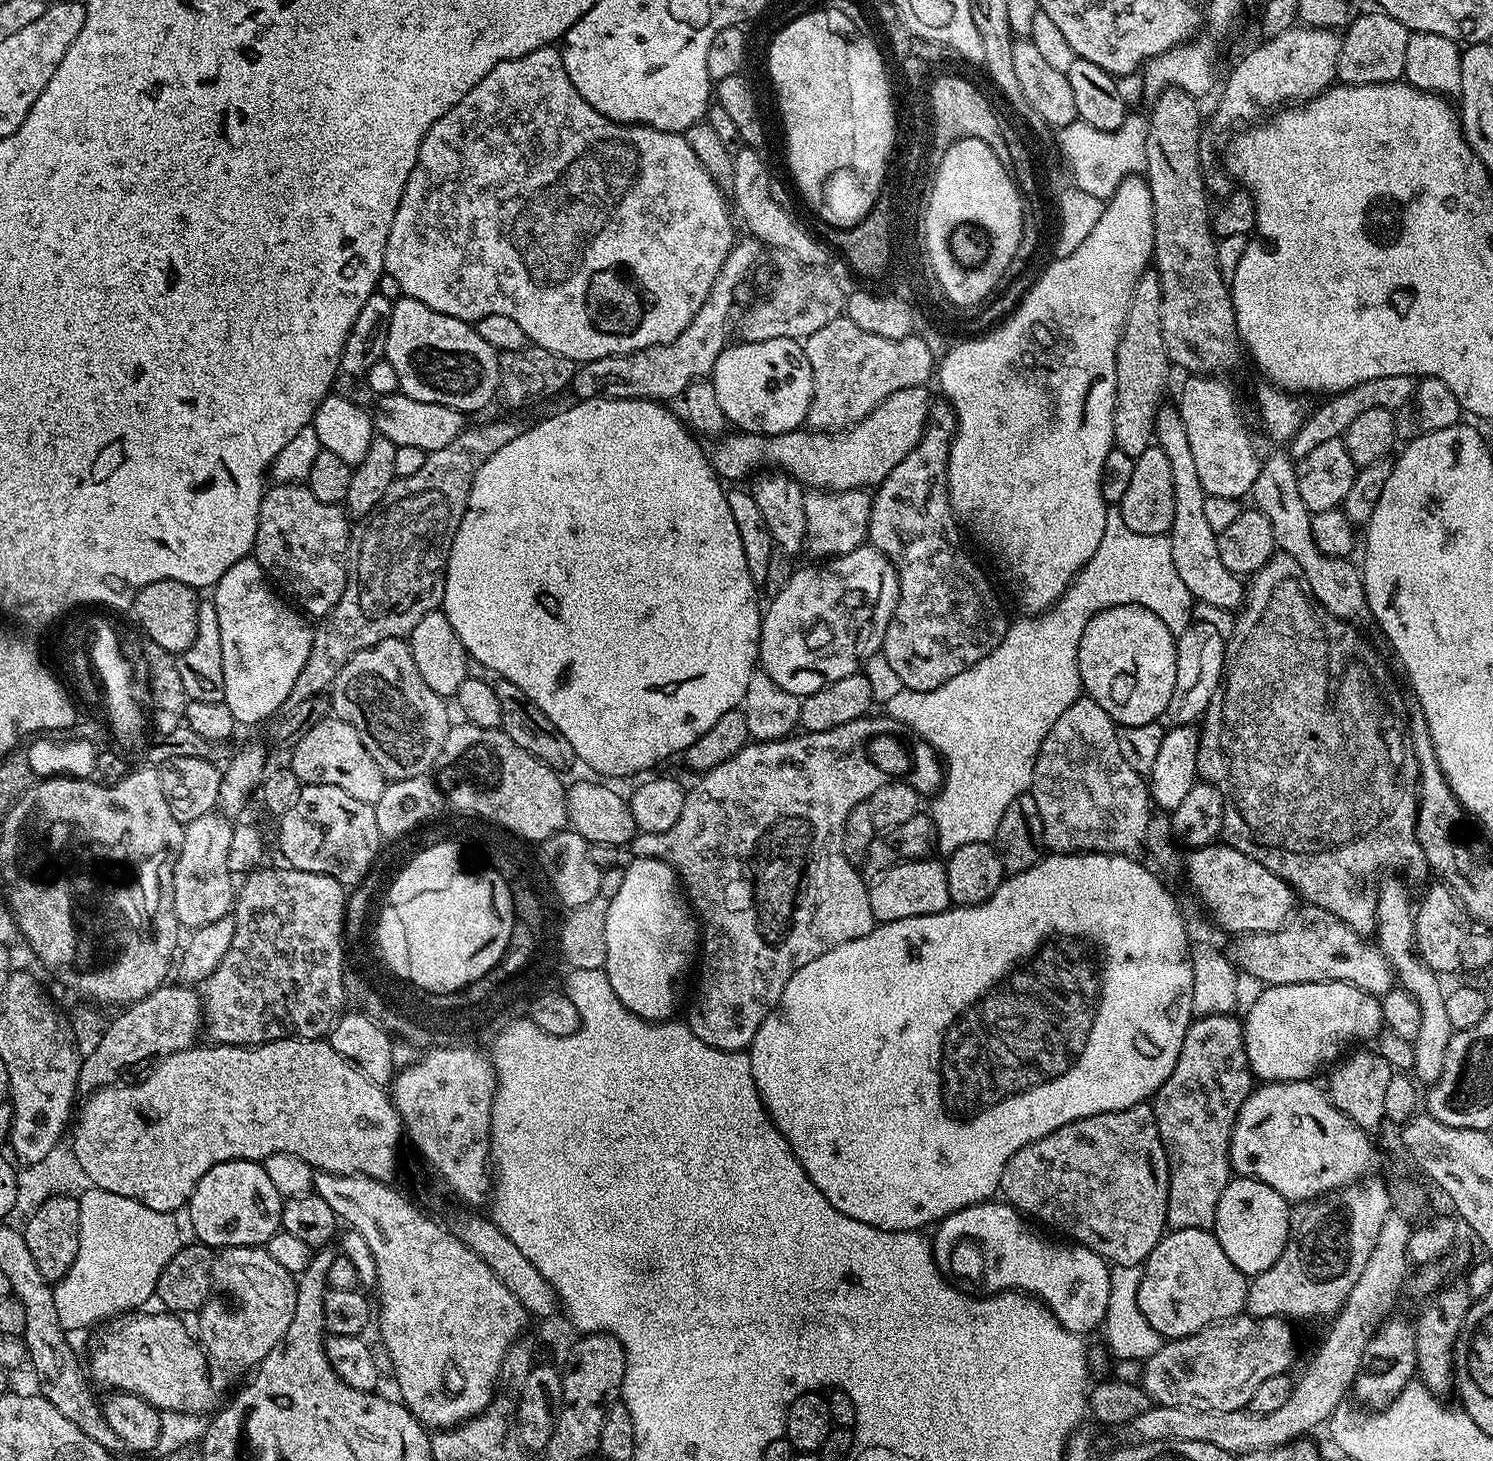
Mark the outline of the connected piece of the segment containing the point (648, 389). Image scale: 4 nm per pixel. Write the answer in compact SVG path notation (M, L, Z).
M732 286L722 296L720 291L719 287L710 290L706 302L702 302L690 326L686 326L686 330L682 330L682 334L678 334L674 342L646 346L642 350L629 352L627 356L607 356L581 363L572 375L570 392L573 392L573 397L590 400L609 392L621 400L672 402L668 400L675 396L676 399L683 397L690 382L711 377L714 362L718 362L718 354L722 354L729 343L728 307L736 296L736 290Z

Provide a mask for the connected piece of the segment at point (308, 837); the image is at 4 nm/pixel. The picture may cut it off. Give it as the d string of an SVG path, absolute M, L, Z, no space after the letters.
M303 785L290 810L279 816L278 824L280 852L291 867L326 874L345 886L358 883L371 870L382 847L375 807L358 802L339 786Z

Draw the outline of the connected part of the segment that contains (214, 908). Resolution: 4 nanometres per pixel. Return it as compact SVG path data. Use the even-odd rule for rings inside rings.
M207 812L202 818L184 825L184 841L174 866L174 914L177 925L188 930L210 926L218 918L229 915L234 903L234 874L226 866L226 853L230 850L230 834L234 824L229 817Z

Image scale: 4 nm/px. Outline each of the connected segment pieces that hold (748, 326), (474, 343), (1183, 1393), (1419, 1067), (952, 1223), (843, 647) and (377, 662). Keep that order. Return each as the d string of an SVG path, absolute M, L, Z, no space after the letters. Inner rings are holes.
M777 251L776 268L780 271L780 281L772 292L769 300L760 300L753 308L748 308L740 316L740 336L744 342L766 342L770 338L790 338L801 342L808 339L814 330L822 330L826 322L834 322L846 308L846 292L840 284L825 269L820 266L809 266L796 259L790 252Z
M401 295L392 305L384 359L394 366L398 373L399 391L418 402L438 402L442 406L450 406L465 414L476 412L491 402L492 396L498 392L498 362L496 349L478 335L475 327L467 320L459 320L446 314L438 314L438 310L430 310L422 302Z
M1241 1314L1219 1324L1209 1324L1201 1332L1180 1340L1168 1340L1153 1357L1143 1361L1142 1387L1153 1402L1162 1406L1186 1406L1211 1412L1247 1409L1254 1390L1266 1378L1289 1371L1296 1356L1291 1327L1282 1316Z
M1384 878L1379 881L1376 890L1374 936L1380 947L1384 949L1384 956L1392 965L1399 987L1405 988L1418 1002L1418 1008L1422 1010L1422 1023L1418 1029L1418 1038L1412 1040L1412 1049L1414 1050L1412 1068L1415 1079L1421 1085L1424 1083L1424 1086L1431 1086L1438 1078L1438 1074L1442 1074L1442 1062L1446 1062L1446 1046L1450 1046L1450 1038L1454 1029L1446 1011L1446 988L1440 985L1441 977L1433 968L1426 966L1426 962L1422 962L1422 958L1416 952L1414 900L1408 897L1408 892L1404 889L1405 881L1400 880Z
M985 1202L975 1204L969 1208L958 1210L946 1219L935 1225L936 1236L931 1237L932 1254L941 1272L953 1272L957 1281L971 1286L973 1289L984 1288L985 1293L995 1294L1009 1290L1019 1290L1031 1294L1037 1300L1043 1300L1048 1305L1048 1311L1054 1313L1058 1322L1066 1330L1089 1334L1097 1327L1103 1325L1107 1318L1107 1307L1110 1299L1111 1267L1109 1261L1090 1250L1085 1244L1064 1242L1068 1244L1055 1244L1047 1240L1040 1232L1031 1228L1033 1225L1021 1213L1017 1212L1007 1202Z
M861 546L821 564L821 568L797 567L781 592L767 601L760 621L759 667L782 690L801 698L822 690L830 682L838 682L838 678L853 676L865 667L868 651L881 651L900 597L896 568L876 548Z
M386 638L350 658L330 689L330 708L335 719L358 730L362 746L378 762L389 781L414 778L433 771L450 727L445 697L426 686L414 663L407 639Z

